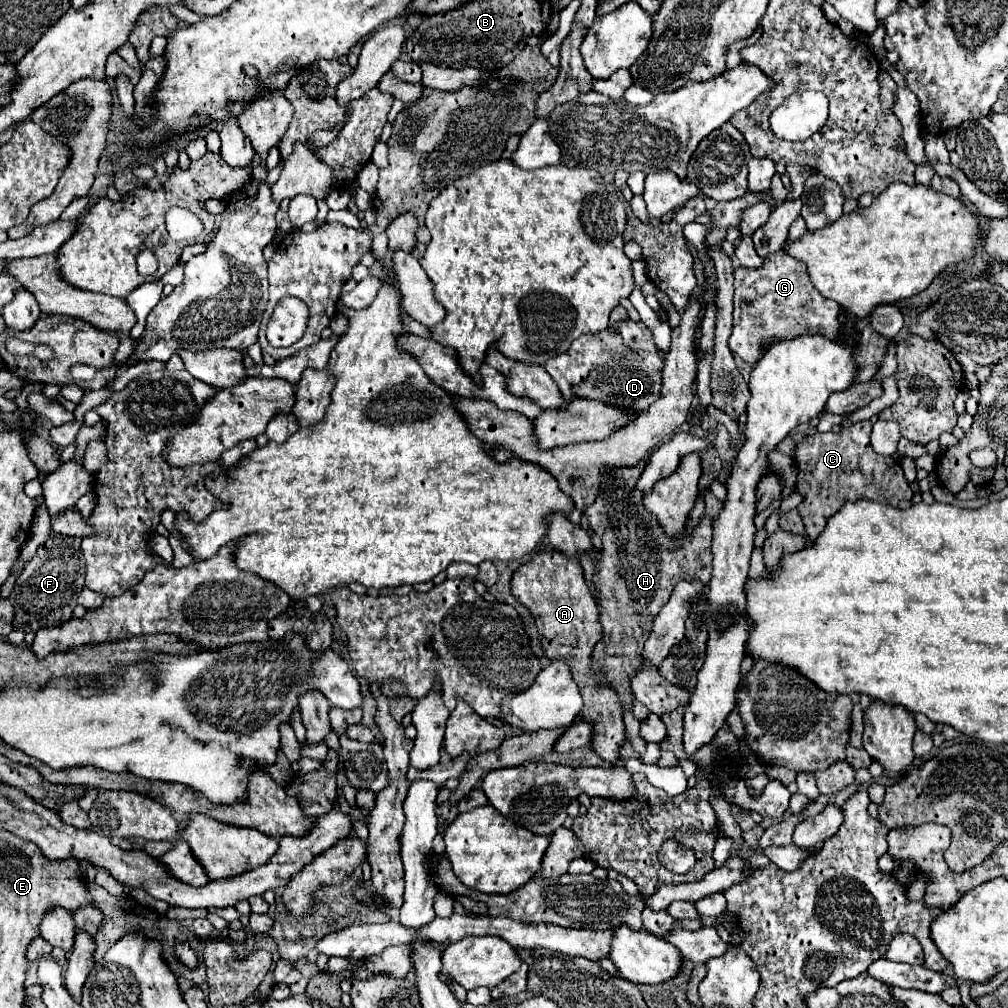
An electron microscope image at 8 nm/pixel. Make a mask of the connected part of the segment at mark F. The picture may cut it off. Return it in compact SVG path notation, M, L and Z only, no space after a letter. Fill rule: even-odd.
M51 534L51 538L37 548L35 558L23 568L11 590L11 604L15 606L13 628L23 632L37 632L39 628L57 626L73 616L77 596L83 588L85 558L81 554L81 538Z

